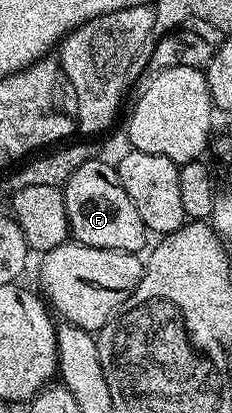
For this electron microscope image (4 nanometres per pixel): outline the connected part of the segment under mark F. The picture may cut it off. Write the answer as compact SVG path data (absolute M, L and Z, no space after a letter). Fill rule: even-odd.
M94 158L83 162L75 174L63 185L65 201L67 202L67 222L72 239L83 246L95 246L99 250L123 250L124 252L144 253L147 229L143 218L139 218L139 210L131 203L127 190L123 190L123 182L119 182L119 174L112 163Z

